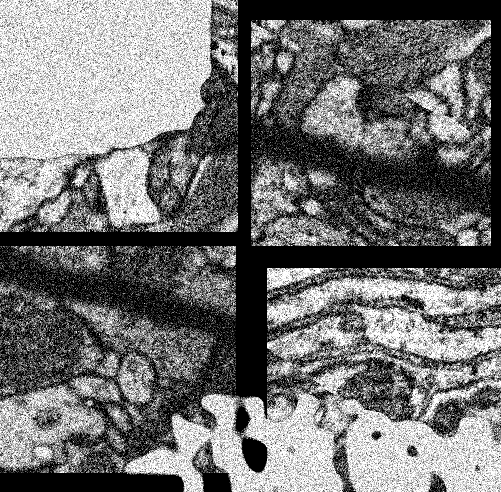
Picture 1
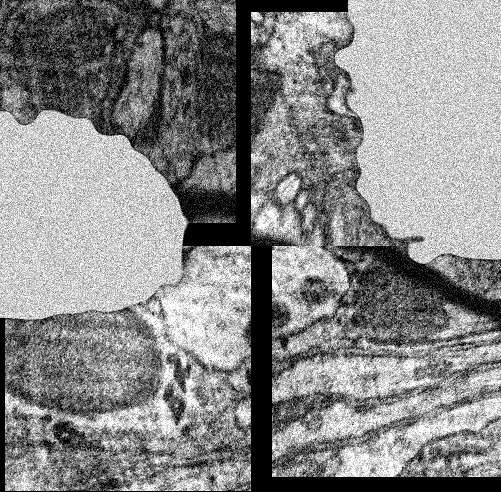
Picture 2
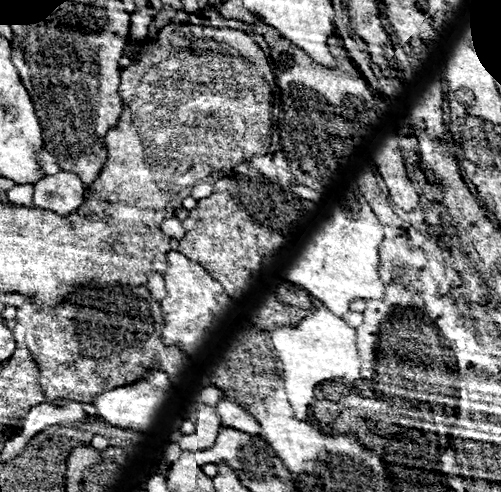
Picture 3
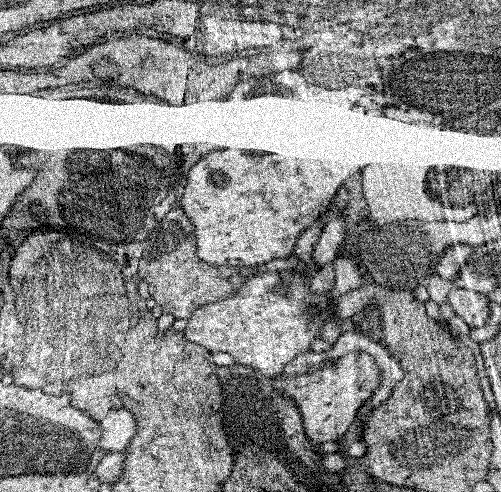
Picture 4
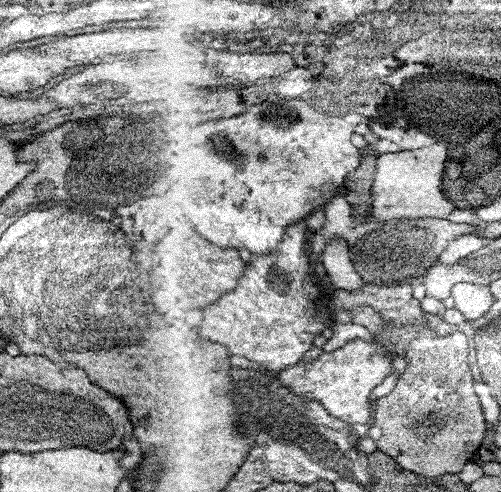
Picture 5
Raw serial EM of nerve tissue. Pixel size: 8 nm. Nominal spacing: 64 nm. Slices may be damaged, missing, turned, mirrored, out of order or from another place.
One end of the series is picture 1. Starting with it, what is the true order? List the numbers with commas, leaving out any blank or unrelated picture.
1, 2, 3, 4, 5

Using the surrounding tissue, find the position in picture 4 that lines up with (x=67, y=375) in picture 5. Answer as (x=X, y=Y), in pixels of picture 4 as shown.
(x=49, y=403)

